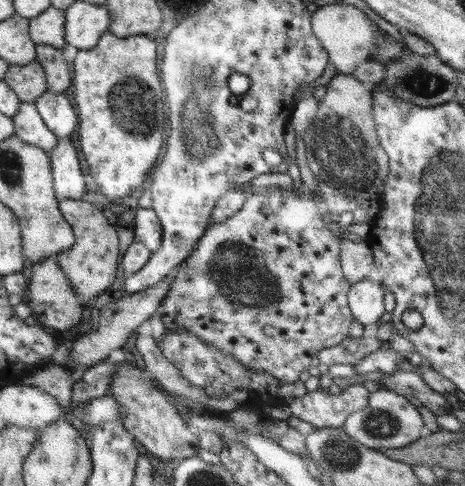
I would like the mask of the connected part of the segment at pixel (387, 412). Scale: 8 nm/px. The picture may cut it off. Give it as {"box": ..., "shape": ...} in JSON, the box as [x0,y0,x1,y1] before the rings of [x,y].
{"box":[342,388,426,450],"shape":[[[379,388],[378,391],[370,393],[368,405],[360,411],[351,413],[342,429],[349,437],[373,450],[405,448],[413,441],[421,439],[426,432],[415,406],[403,395],[386,388]]]}

